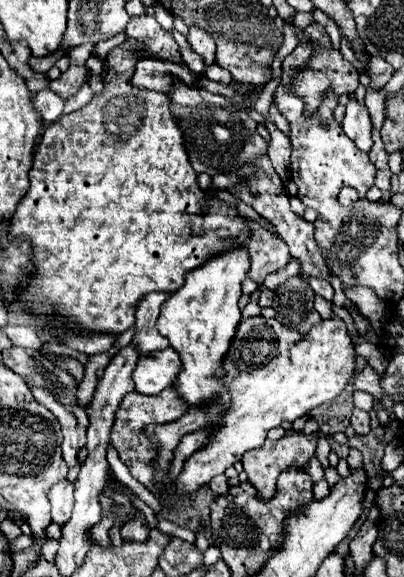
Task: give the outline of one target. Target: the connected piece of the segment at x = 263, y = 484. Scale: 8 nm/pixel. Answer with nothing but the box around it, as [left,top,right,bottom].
[242,434,318,500]

